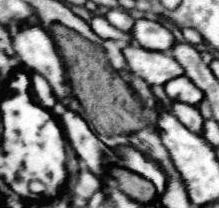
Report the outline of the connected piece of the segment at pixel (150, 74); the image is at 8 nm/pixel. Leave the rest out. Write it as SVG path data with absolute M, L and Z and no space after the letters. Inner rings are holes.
M128 44L122 52L132 74L148 84L166 84L166 80L184 74L182 66L166 52L150 52L138 44Z

